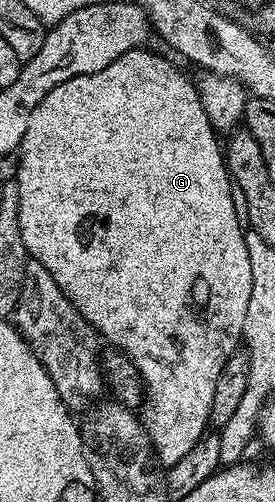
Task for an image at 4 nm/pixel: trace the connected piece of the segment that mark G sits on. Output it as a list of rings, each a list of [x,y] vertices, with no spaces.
[[[145,48],[133,49],[120,59],[108,63],[104,71],[80,75],[52,87],[36,111],[28,119],[28,131],[24,131],[22,144],[16,150],[18,157],[18,214],[20,235],[24,239],[29,256],[38,261],[56,279],[60,291],[92,323],[92,327],[113,348],[126,353],[128,359],[140,371],[144,386],[144,405],[150,408],[144,413],[146,433],[150,437],[150,448],[157,464],[169,467],[181,459],[202,438],[210,425],[212,395],[216,391],[216,378],[229,357],[243,344],[245,316],[248,315],[248,299],[251,298],[252,272],[248,249],[245,247],[244,221],[240,216],[240,205],[232,188],[230,173],[226,169],[223,146],[218,145],[219,134],[212,127],[200,103],[197,84],[189,81],[176,66]]]

